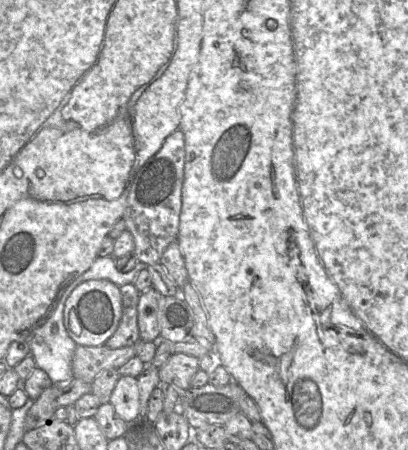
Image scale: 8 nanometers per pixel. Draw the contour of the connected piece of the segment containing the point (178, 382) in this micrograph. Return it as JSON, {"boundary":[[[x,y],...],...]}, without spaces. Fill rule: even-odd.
{"boundary":[[[173,353],[159,369],[161,382],[173,385],[177,390],[188,390],[190,382],[199,370],[199,359],[183,353]]]}

